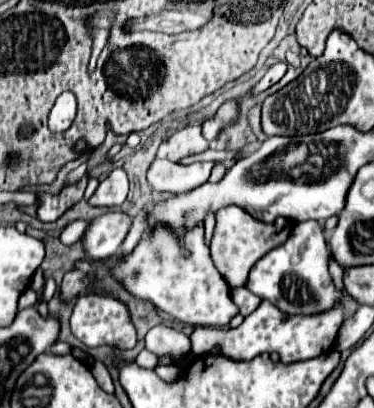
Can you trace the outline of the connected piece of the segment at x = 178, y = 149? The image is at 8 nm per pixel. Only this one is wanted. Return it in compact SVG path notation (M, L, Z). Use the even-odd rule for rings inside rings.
M187 125L185 129L175 133L171 139L167 139L159 147L157 157L177 163L189 155L197 155L197 153L203 153L207 149L209 149L209 141L203 137L201 127L199 125Z

